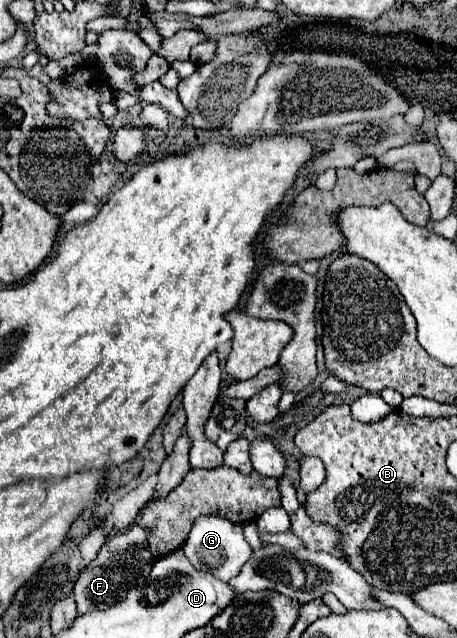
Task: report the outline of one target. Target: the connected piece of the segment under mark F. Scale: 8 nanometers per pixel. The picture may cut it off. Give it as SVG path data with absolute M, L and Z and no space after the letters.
M131 525L125 533L111 537L99 551L99 555L95 557L95 561L91 561L79 575L77 583L75 583L75 603L77 603L77 611L83 615L87 611L95 611L95 607L99 609L109 609L119 605L119 599L123 599L123 595L127 595L127 591L139 583L143 583L143 579L147 579L151 567L155 563L155 557L151 555L149 547L147 547L147 529L139 527L139 525Z

